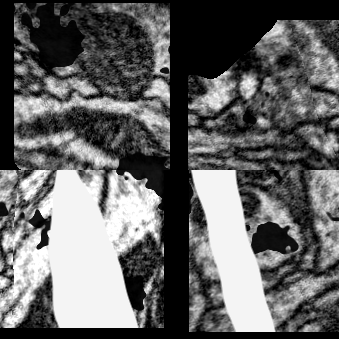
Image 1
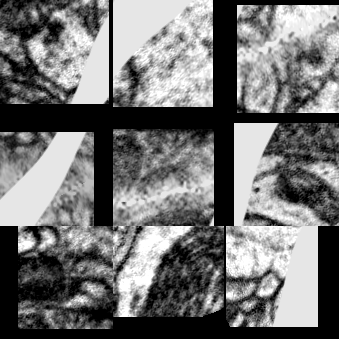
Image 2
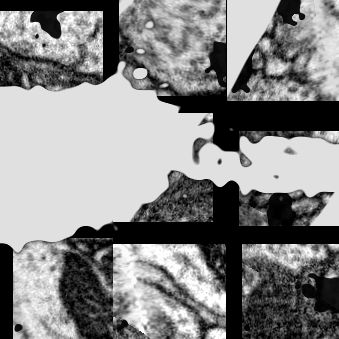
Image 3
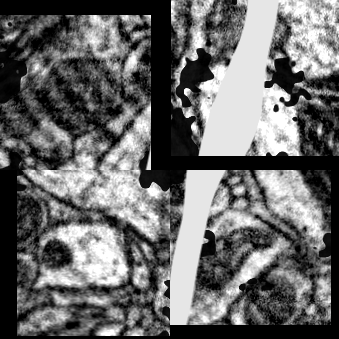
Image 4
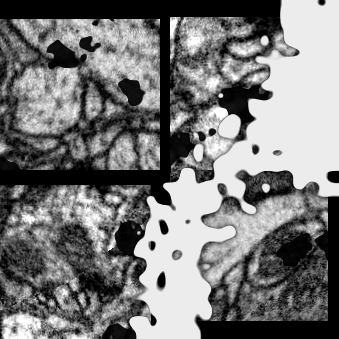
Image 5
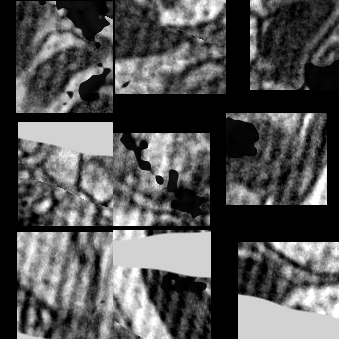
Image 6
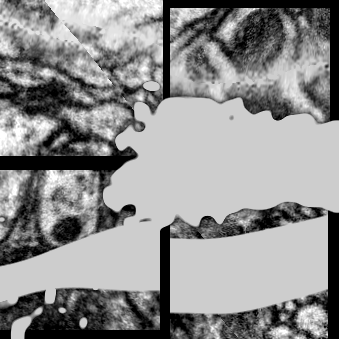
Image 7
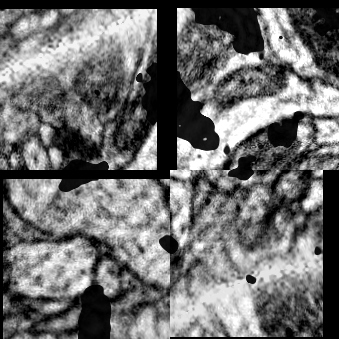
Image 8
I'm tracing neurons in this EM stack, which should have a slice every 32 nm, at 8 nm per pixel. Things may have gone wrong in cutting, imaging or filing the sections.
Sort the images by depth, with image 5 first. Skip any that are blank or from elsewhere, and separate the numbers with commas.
5, 8, 2, 6, 4, 7, 1, 3

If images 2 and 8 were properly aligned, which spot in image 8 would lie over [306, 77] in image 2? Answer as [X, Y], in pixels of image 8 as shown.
[172, 287]

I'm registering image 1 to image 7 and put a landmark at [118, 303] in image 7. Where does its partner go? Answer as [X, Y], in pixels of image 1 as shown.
[335, 80]

